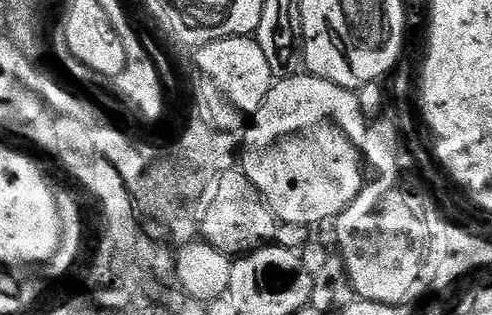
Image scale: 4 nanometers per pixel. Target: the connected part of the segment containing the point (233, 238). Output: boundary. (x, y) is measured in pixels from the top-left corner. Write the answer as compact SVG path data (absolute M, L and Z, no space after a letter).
M240 169L228 171L223 173L223 177L219 177L215 193L209 196L209 204L200 212L200 221L200 238L230 257L247 255L250 251L256 251L258 247L272 244L279 222L272 209L265 203L265 198L261 196L259 189L255 189L253 182Z

